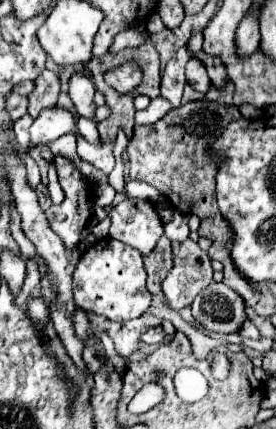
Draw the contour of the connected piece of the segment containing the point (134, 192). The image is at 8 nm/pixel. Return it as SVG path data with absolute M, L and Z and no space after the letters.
M129 180L126 183L126 195L117 194L111 204L111 208L115 208L117 204L124 201L126 198L137 198L156 202L161 196L161 193L151 185L138 180Z

